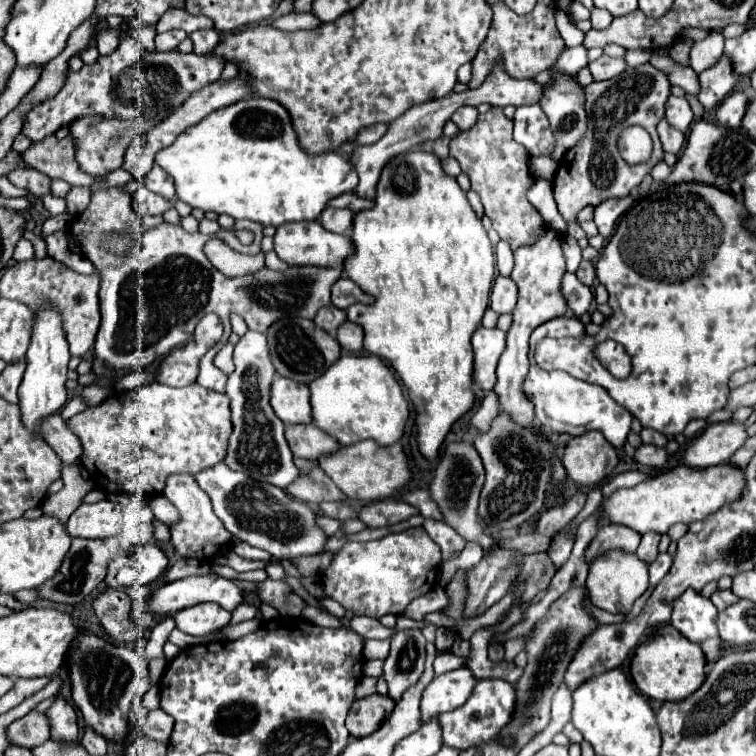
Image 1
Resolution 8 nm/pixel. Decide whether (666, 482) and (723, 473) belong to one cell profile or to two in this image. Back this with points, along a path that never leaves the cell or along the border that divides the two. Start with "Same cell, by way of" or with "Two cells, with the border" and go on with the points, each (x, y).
Same cell, by way of (695, 479)

